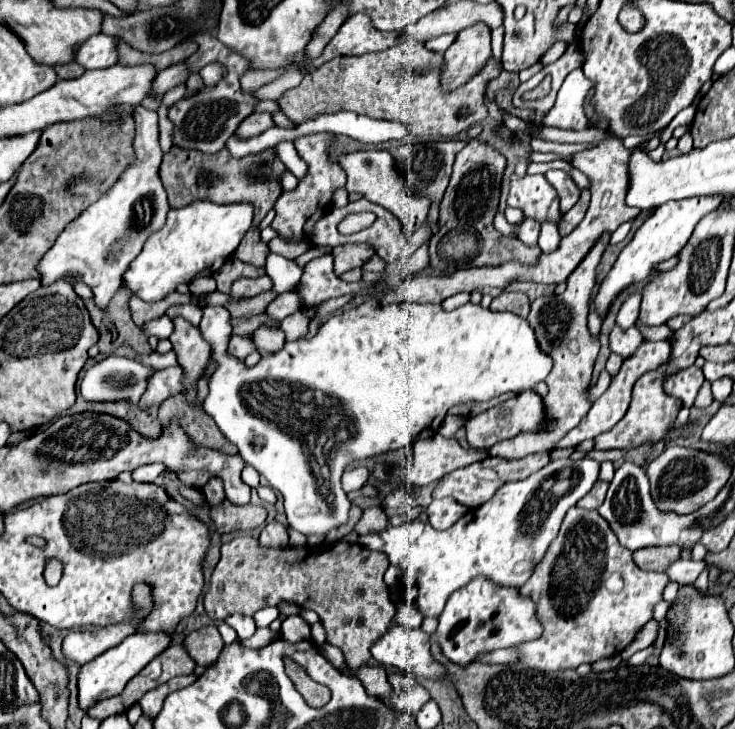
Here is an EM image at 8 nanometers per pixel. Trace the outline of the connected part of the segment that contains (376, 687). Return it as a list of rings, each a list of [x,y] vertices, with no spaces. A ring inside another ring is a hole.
[[[362,665],[362,667],[358,667],[354,671],[354,677],[364,685],[364,689],[370,695],[376,695],[384,703],[388,703],[386,701],[386,693],[390,693],[390,685],[386,685],[386,671],[384,671],[384,667],[368,667],[368,665]]]

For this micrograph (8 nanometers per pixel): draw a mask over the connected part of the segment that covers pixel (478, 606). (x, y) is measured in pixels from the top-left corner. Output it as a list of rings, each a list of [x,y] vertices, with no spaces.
[[[474,577],[466,587],[456,589],[448,597],[436,629],[442,655],[460,667],[472,665],[480,655],[492,653],[494,649],[516,647],[538,637],[542,637],[542,623],[538,621],[534,601],[520,595],[518,589],[494,585],[486,577]]]

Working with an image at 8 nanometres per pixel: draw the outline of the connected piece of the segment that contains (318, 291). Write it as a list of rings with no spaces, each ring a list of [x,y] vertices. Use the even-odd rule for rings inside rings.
[[[322,255],[322,257],[310,261],[304,267],[304,275],[300,279],[298,295],[302,297],[306,307],[318,305],[318,303],[322,303],[326,299],[340,297],[340,295],[346,295],[346,293],[360,293],[362,291],[362,295],[368,295],[368,293],[374,295],[374,293],[384,291],[384,287],[386,287],[382,283],[382,285],[366,291],[366,287],[370,287],[366,283],[344,283],[334,275],[332,265],[334,265],[332,255]]]

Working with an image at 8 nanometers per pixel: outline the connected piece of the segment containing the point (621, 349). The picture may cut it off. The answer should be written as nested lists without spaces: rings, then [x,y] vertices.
[[[614,325],[612,333],[610,333],[610,351],[620,355],[622,359],[628,359],[630,355],[634,355],[634,351],[638,349],[638,345],[642,343],[642,335],[636,327],[630,329],[620,329],[618,325]]]

